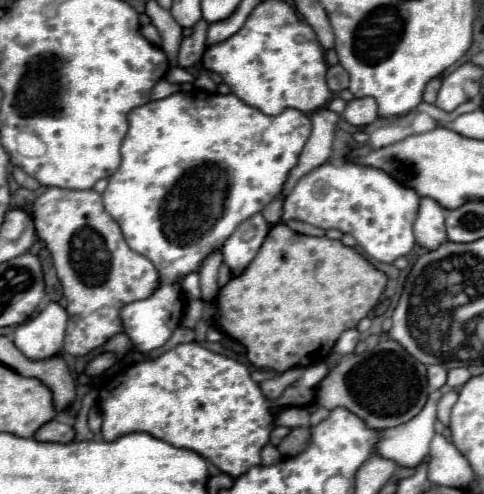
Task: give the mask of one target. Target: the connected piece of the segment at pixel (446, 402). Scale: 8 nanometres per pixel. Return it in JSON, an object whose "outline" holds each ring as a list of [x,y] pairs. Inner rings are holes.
{"outline":[[[447,392],[447,394],[439,400],[439,414],[437,414],[437,416],[439,416],[439,420],[441,420],[445,426],[449,426],[449,410],[451,410],[455,398],[457,398],[457,392]]]}

